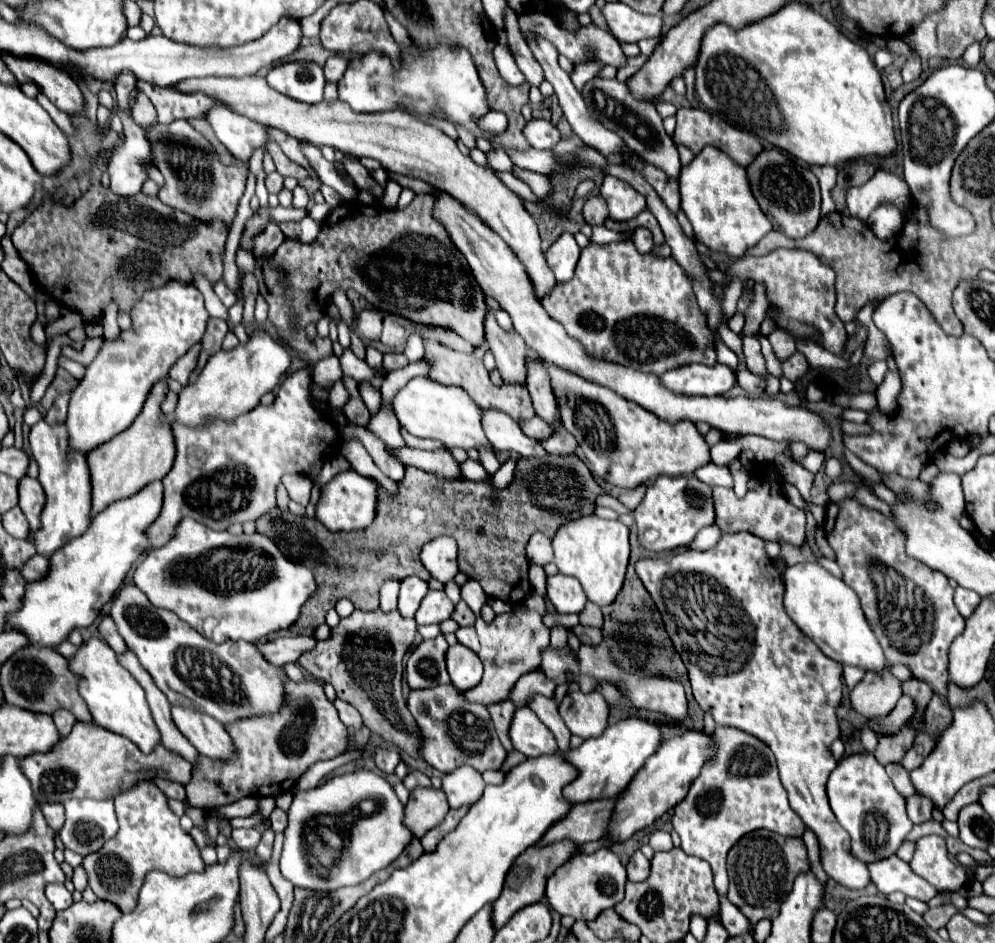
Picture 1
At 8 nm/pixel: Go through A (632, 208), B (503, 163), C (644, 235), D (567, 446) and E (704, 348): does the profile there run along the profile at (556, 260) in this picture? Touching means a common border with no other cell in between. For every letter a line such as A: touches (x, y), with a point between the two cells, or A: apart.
A: apart
B: apart
C: apart
D: apart
E: touches (574, 269)

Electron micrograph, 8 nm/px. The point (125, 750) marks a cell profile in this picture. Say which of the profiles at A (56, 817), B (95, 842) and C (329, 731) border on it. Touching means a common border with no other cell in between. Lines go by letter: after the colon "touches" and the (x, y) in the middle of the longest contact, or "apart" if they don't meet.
A: touches (50, 802)
B: touches (88, 797)
C: touches (190, 776)

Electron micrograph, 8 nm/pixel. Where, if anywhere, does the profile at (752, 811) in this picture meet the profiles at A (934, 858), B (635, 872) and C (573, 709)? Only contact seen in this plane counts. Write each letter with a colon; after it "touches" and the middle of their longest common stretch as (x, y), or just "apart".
A: apart
B: apart
C: apart

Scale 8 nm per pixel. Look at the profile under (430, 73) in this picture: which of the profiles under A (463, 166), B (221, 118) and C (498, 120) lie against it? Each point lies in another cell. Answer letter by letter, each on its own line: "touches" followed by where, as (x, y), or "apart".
A: touches (364, 112)
B: apart
C: touches (478, 126)

